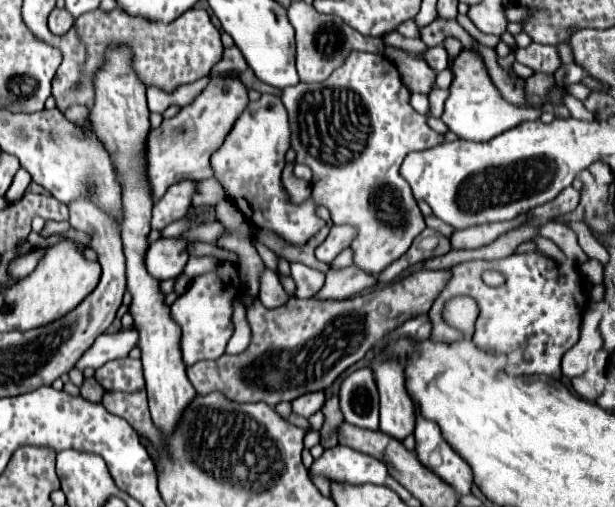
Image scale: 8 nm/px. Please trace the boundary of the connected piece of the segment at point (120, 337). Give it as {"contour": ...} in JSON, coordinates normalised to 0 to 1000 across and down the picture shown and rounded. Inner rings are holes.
{"contour":[[[218,649],[215,653],[192,653],[185,661],[166,657],[153,673],[153,680],[130,704],[124,724],[130,732],[137,732],[140,724],[159,728],[159,724],[166,724],[169,716],[176,716],[182,708],[205,704],[211,696],[211,688],[221,684],[221,677],[224,677],[224,657]]]}

